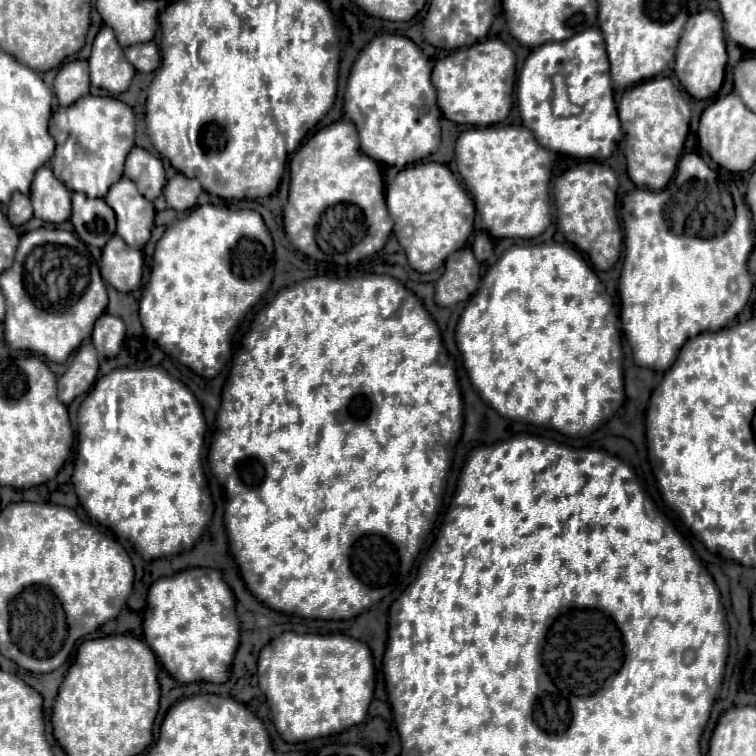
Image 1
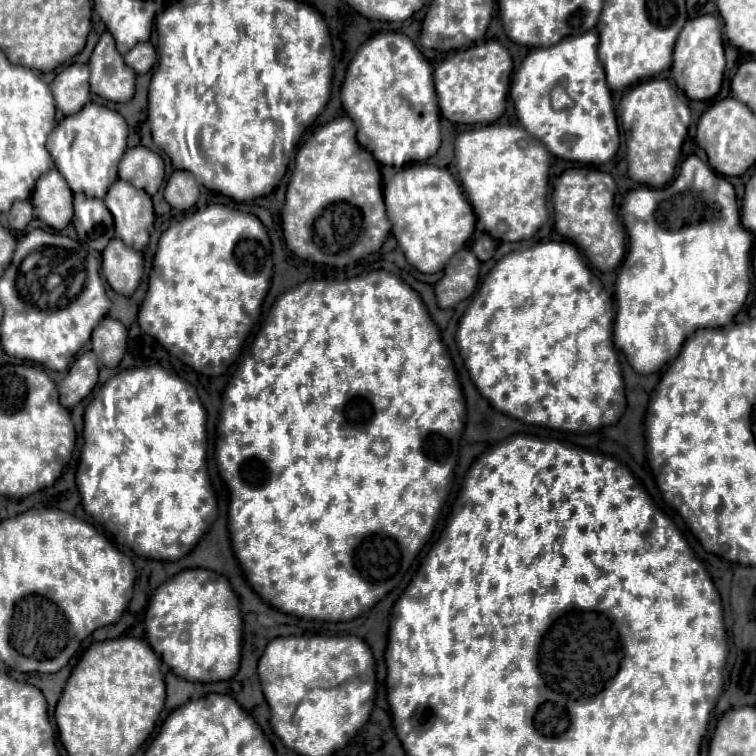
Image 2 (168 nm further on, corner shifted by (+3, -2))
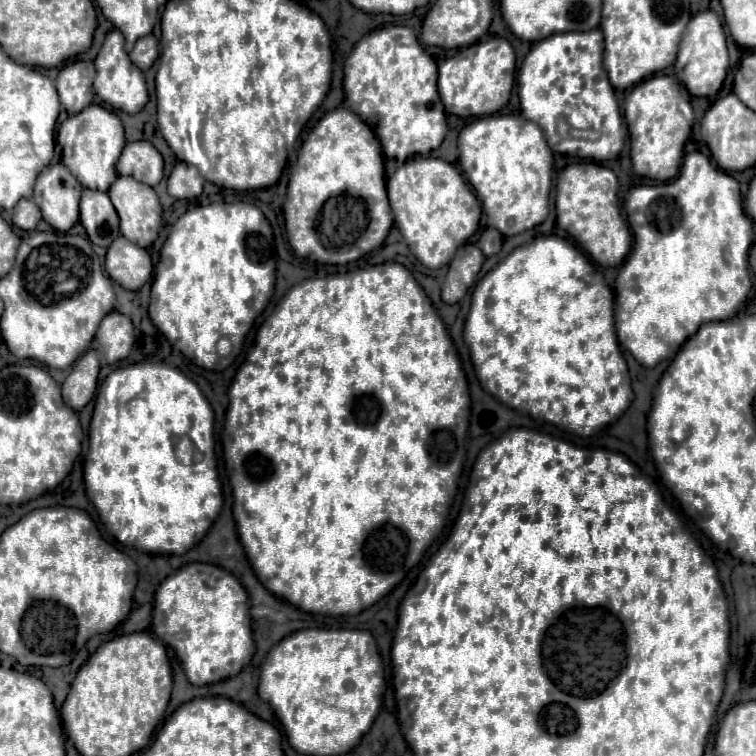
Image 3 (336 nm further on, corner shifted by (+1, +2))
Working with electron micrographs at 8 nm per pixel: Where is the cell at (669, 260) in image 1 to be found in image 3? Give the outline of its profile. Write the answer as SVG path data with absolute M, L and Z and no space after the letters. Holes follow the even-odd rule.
M699 151L685 155L680 175L672 183L633 186L624 209L631 232L634 233L634 249L614 283L618 343L628 349L640 365L656 367L660 361L666 361L690 335L694 335L702 323L730 319L738 307L747 301L752 287L748 275L748 251L754 243L752 219L744 215L738 181L729 173L714 167L711 160ZM700 167L702 177L682 177L690 175L692 171L698 173ZM667 196L678 201L680 209L684 209L684 217L682 213L678 215L678 229L662 233L654 223L650 223L646 211L655 199Z

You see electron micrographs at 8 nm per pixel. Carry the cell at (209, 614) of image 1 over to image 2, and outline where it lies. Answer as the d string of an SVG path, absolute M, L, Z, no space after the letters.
M186 569L186 571L180 571L178 575L174 575L170 581L162 583L162 585L154 591L154 595L150 597L150 603L148 603L146 613L148 613L148 621L146 621L146 617L144 617L144 625L146 625L146 639L148 639L150 647L152 647L152 649L162 657L162 661L164 661L172 671L176 671L176 675L178 675L178 677L182 677L182 679L186 679L186 681L212 683L212 681L226 681L226 679L230 679L230 677L234 677L234 675L236 675L238 665L240 665L242 617L240 617L240 609L238 609L238 597L236 597L236 593L232 591L232 587L230 587L230 583L228 583L228 579L226 579L226 577L222 577L222 575L218 575L218 573L210 571L210 569Z

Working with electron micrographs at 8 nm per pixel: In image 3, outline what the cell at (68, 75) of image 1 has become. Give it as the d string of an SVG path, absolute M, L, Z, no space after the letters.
M76 61L66 65L56 77L56 89L60 95L60 103L66 107L70 115L86 109L92 99L92 81L94 81L94 63L92 61Z

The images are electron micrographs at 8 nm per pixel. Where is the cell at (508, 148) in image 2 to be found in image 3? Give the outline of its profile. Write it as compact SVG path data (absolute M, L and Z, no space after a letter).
M493 114L478 118L472 125L464 127L458 137L458 151L460 151L460 167L468 177L470 185L474 187L478 199L488 217L488 225L496 227L502 235L518 235L528 231L548 217L548 195L552 187L552 173L554 171L554 155L546 143L542 129L536 123L530 123L522 115Z

